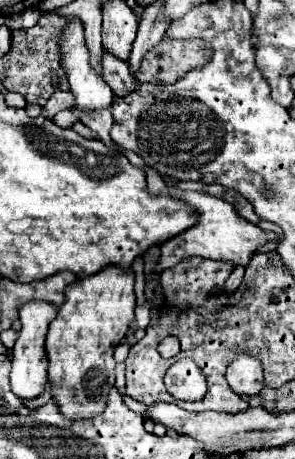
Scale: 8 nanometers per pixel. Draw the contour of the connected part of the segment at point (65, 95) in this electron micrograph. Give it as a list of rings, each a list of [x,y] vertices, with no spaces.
[[[55,91],[49,101],[41,107],[41,115],[45,115],[47,119],[53,119],[53,115],[61,109],[73,107],[73,95],[69,95],[69,91]]]

